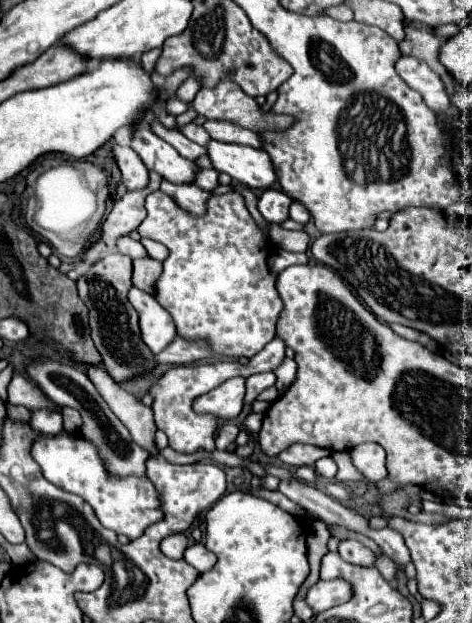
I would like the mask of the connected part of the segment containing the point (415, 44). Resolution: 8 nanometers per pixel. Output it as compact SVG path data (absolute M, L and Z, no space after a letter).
M405 28L405 32L407 32L405 40L399 42L401 54L417 56L417 58L425 60L431 66L431 70L435 70L439 76L445 74L445 68L437 60L437 52L439 52L439 46L443 44L443 40L437 38L433 32L423 32L423 30L413 30L413 28Z

